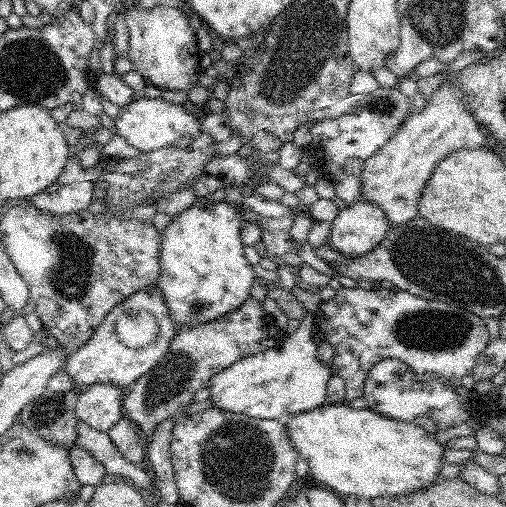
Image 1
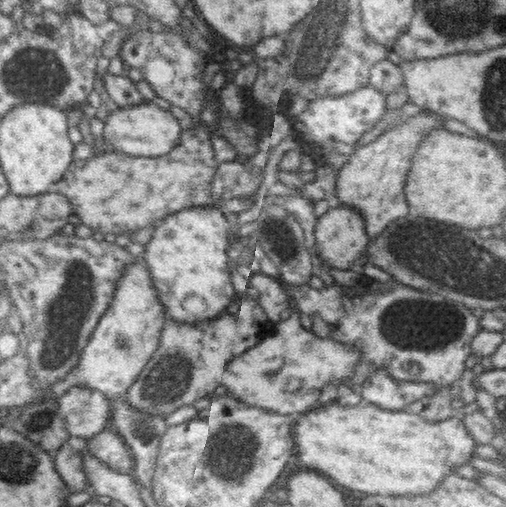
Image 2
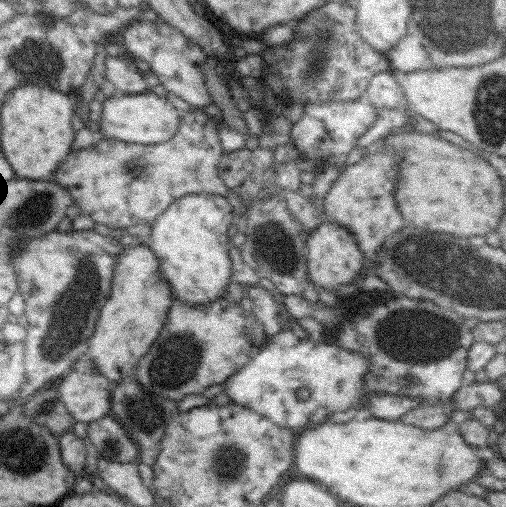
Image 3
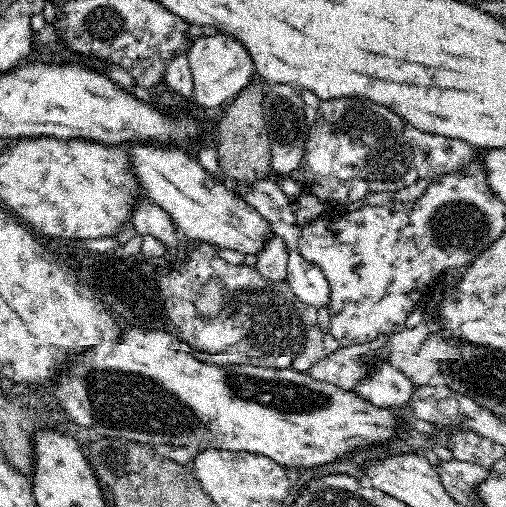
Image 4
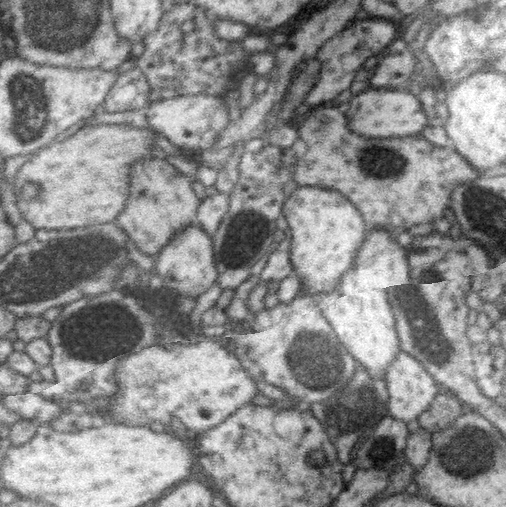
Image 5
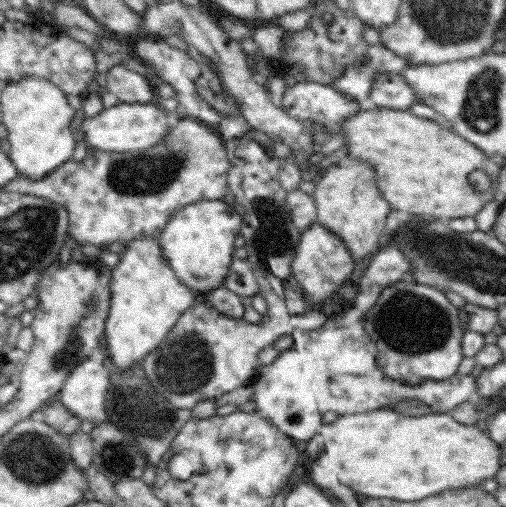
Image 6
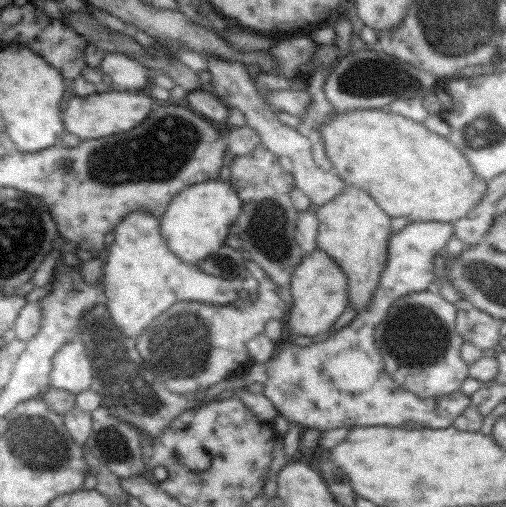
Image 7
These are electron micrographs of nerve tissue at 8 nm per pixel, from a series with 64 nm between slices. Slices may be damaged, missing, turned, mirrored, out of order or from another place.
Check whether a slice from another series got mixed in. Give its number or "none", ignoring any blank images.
4

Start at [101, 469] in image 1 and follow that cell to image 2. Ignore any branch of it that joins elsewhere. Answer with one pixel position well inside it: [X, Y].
[69, 463]

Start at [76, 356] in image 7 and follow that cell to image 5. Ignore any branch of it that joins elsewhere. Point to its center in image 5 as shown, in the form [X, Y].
[411, 389]

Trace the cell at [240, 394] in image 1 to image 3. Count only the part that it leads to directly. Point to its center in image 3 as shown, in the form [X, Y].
[291, 377]

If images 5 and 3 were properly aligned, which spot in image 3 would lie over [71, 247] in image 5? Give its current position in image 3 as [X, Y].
[446, 251]

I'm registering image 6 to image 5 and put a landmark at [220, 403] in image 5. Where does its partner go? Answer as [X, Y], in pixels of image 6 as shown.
[278, 411]

